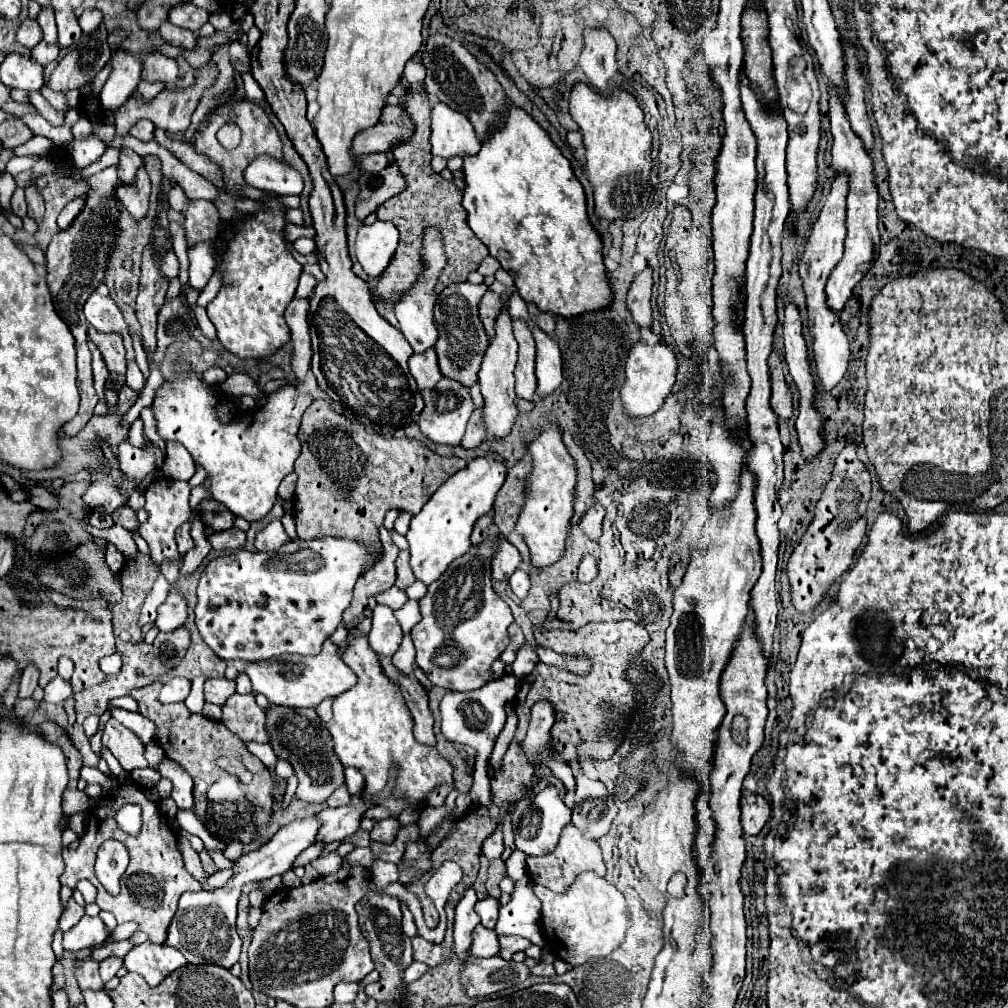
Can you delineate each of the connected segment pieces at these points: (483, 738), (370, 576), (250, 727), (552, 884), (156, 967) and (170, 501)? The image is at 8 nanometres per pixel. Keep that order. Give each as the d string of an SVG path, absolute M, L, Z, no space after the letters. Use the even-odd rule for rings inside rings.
M505 674L501 680L493 680L493 682L485 684L483 688L477 688L471 692L447 692L441 700L441 730L443 730L445 738L451 742L457 742L457 744L467 744L467 746L475 748L475 752L477 752L474 782L470 794L475 804L486 806L489 809L493 820L499 820L501 808L495 806L495 802L491 800L489 764L487 762L489 762L491 750L495 746L495 740L507 720L503 706L509 698L515 698L515 694L519 692L517 688L519 688L519 680L513 674Z
M381 526L379 536L383 542L383 559L357 580L353 591L353 600L349 608L343 613L342 623L345 628L348 628L356 618L363 614L367 608L367 598L388 590L395 583L395 560L397 560L399 548L393 544L391 532L387 528Z
M233 694L223 706L221 722L245 742L269 742L265 712L257 706L255 694Z
M567 824L563 828L559 844L557 844L557 848L551 854L545 854L541 858L539 856L529 856L527 858L527 870L529 870L531 882L543 884L543 886L547 886L547 888L551 888L555 892L567 890L567 886L571 886L575 876L579 872L583 872L583 870L593 870L595 874L605 876L605 864L603 864L603 858L601 858L599 844L595 840L583 838L583 834L573 824Z
M143 942L141 946L131 948L125 956L125 968L129 972L141 974L149 986L159 986L165 980L165 976L169 976L185 964L187 960L179 950L151 942Z
M163 480L157 482L155 486L147 488L145 498L145 510L149 514L149 520L141 526L141 536L147 540L149 548L151 548L151 556L157 564L161 564L165 558L169 560L179 560L179 550L177 550L177 542L175 542L175 530L187 522L189 518L189 484L187 482L177 482L177 480Z

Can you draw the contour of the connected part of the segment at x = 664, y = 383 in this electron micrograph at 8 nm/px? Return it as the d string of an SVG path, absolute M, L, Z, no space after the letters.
M637 342L631 348L625 364L625 382L621 388L621 402L623 402L625 414L633 418L655 414L663 406L667 394L671 392L671 386L675 384L675 372L677 372L677 360L669 346L661 342L655 346Z

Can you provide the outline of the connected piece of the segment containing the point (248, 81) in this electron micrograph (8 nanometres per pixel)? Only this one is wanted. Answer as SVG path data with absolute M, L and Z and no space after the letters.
M251 72L242 74L241 78L244 84L246 96L250 101L265 101L265 94L257 81L253 78Z

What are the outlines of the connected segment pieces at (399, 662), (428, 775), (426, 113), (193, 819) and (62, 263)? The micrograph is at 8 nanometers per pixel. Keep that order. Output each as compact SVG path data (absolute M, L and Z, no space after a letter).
M405 634L399 650L393 656L393 664L403 672L403 674L413 674L413 662L415 662L415 648L411 642L411 636Z
M357 636L345 650L343 662L357 674L357 684L339 694L333 700L333 718L329 732L333 738L333 750L343 768L357 768L363 778L363 794L377 796L387 788L391 772L395 770L395 788L391 798L379 798L377 804L391 812L391 818L399 818L407 804L425 806L429 792L441 784L453 784L453 766L433 746L423 746L413 736L413 718L399 698L399 690L391 686L383 674L377 654L367 644L367 636Z
M407 90L407 94L405 94L405 112L413 120L415 132L413 132L411 140L401 142L395 148L391 148L391 156L393 156L393 162L399 166L399 172L405 178L407 188L401 194L389 198L387 202L383 202L377 208L377 218L393 222L397 226L397 230L399 230L397 252L393 254L393 258L391 258L389 266L385 268L385 272L377 278L379 298L387 306L389 304L395 306L399 302L399 298L407 290L411 290L413 284L417 282L417 278L421 274L423 232L429 226L439 228L439 232L443 234L443 248L445 248L445 256L447 256L447 264L441 270L441 276L439 276L437 286L435 286L435 294L439 294L441 290L445 290L453 282L465 282L467 274L477 270L481 260L489 254L487 246L483 242L479 242L479 238L467 226L467 212L461 206L463 192L457 186L453 186L449 180L445 180L437 172L433 172L433 168L431 168L431 146L429 146L431 106L429 106L427 94L417 92L417 90Z
M178 809L176 819L180 828L198 836L205 845L210 845L210 849L207 850L219 850L223 852L223 850L227 848L225 842L217 840L217 838L205 828L204 824L197 818L193 810Z
M117 166L103 168L101 172L83 178L87 182L87 194L85 194L85 206L73 220L73 224L67 230L61 230L51 238L49 248L45 250L47 258L47 284L53 296L53 304L57 314L65 320L69 326L75 348L77 348L77 384L81 386L81 408L77 416L63 424L63 432L67 436L77 436L79 430L91 420L93 408L99 402L99 396L93 388L93 374L91 374L91 352L87 348L87 320L83 314L83 306L87 298L97 290L99 284L103 284L107 266L109 266L109 254L115 248L117 242L117 224L119 224L119 208L117 208L117 188L121 184Z

